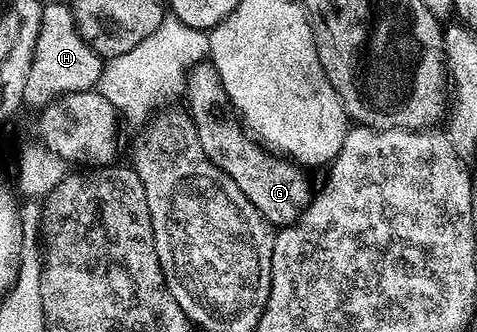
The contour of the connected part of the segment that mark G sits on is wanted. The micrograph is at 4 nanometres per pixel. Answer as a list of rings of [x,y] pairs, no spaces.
[[[212,62],[199,63],[188,74],[188,99],[187,115],[199,133],[199,145],[203,145],[203,153],[207,153],[209,160],[231,177],[235,185],[239,185],[239,193],[243,193],[243,197],[259,209],[266,223],[280,229],[296,221],[305,212],[311,198],[311,187],[309,191],[309,183],[305,180],[306,172],[291,161],[275,158],[246,134],[230,108],[229,98],[225,96]]]

